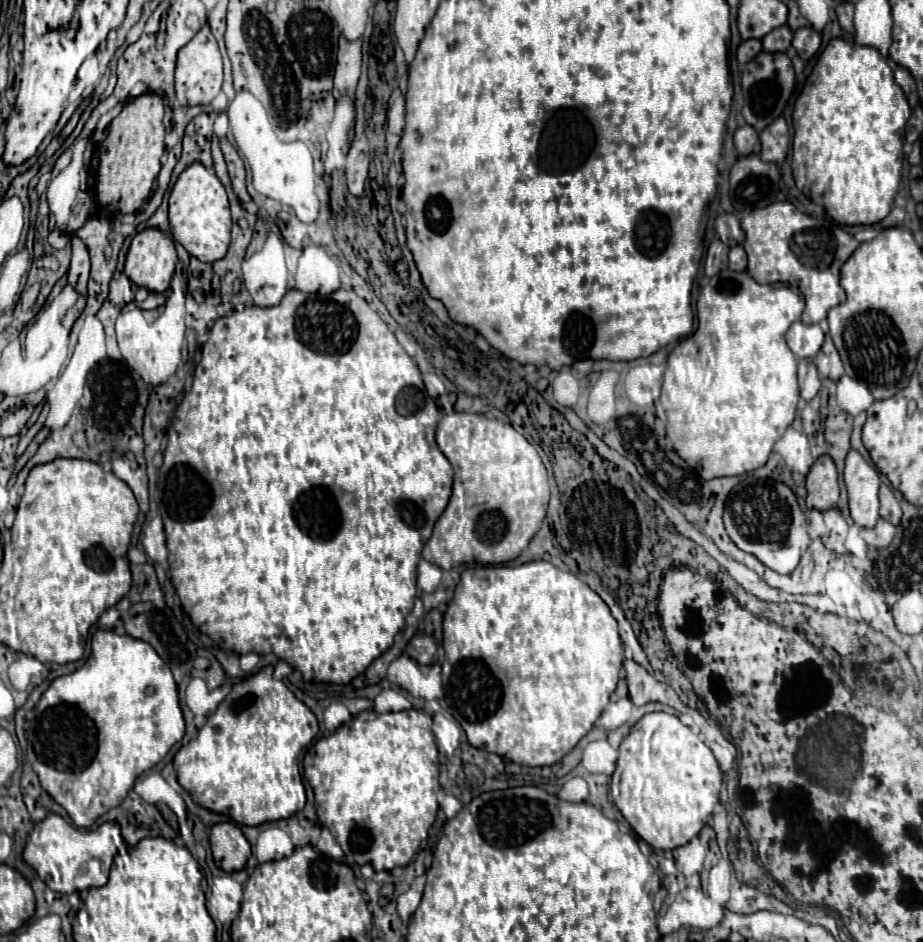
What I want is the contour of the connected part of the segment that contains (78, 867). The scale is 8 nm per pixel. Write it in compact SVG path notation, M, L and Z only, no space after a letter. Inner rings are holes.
M47 814L47 818L37 822L33 832L30 832L23 858L37 870L39 878L51 890L71 894L93 886L103 886L118 848L124 843L117 822L106 822L94 830L77 830L59 814ZM91 860L97 860L99 866L91 866Z

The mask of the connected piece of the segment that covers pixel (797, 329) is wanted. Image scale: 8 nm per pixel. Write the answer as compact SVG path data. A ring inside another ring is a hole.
M793 322L787 332L787 344L797 358L815 358L823 338L825 334L819 324L805 326L803 322Z

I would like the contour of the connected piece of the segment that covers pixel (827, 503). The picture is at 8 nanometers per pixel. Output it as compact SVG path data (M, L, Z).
M829 456L817 458L807 474L807 508L829 510L839 502L839 474Z

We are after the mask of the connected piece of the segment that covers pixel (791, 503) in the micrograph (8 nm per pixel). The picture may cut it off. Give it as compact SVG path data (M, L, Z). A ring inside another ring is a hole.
M745 476L729 494L725 504L725 528L733 542L759 558L767 568L779 574L791 574L801 554L811 544L807 534L807 518L797 504L793 490L777 480L771 478L755 478Z

